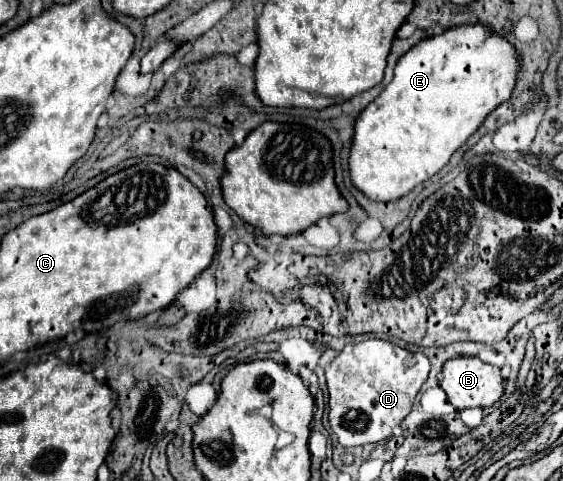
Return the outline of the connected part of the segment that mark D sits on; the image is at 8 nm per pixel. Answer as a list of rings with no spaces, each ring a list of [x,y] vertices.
[[[365,339],[349,343],[325,369],[329,389],[329,425],[343,447],[379,443],[391,437],[391,429],[399,425],[411,411],[415,395],[429,375],[429,359],[423,353],[411,353],[385,339]]]

